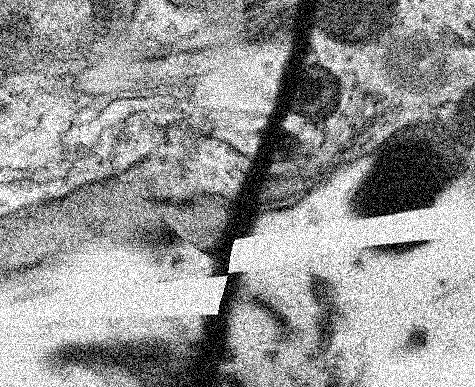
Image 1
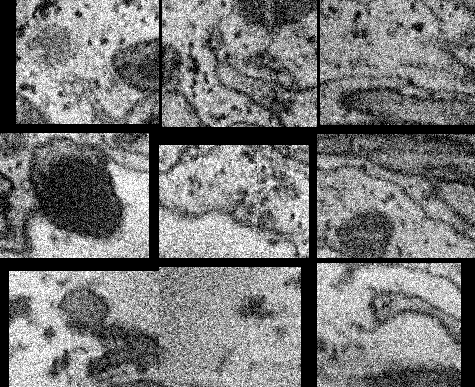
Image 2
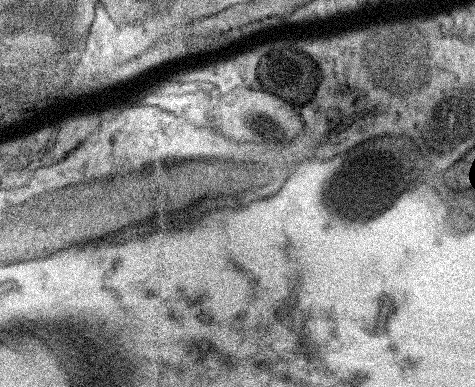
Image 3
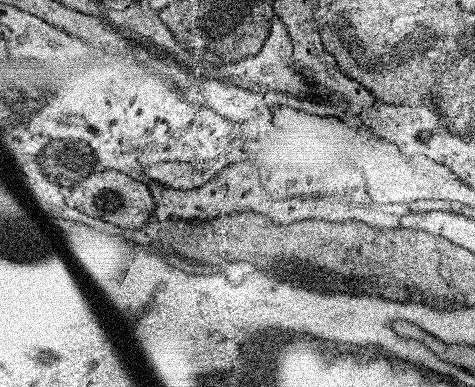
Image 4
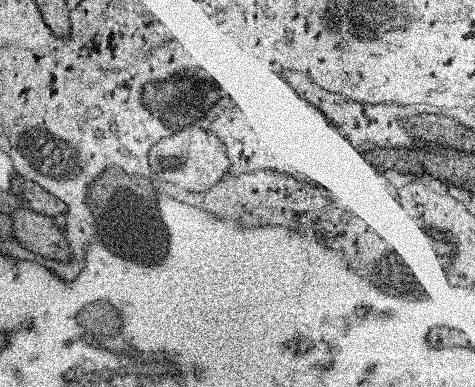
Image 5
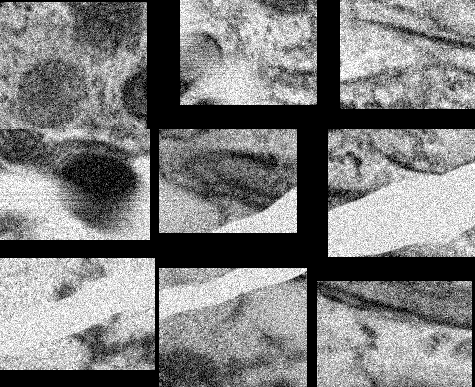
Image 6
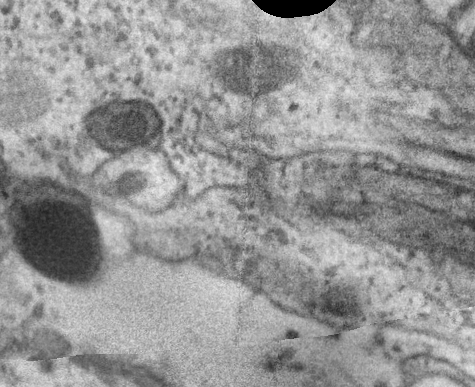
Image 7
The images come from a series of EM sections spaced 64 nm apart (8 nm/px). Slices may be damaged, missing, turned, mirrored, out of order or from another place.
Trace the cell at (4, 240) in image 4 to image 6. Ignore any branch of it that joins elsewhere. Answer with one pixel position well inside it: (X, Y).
(87, 177)

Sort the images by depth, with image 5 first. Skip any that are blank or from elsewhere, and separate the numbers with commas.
5, 2, 7, 6, 3, 1, 4

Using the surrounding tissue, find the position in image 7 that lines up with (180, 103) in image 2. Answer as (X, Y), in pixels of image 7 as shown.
(159, 163)

